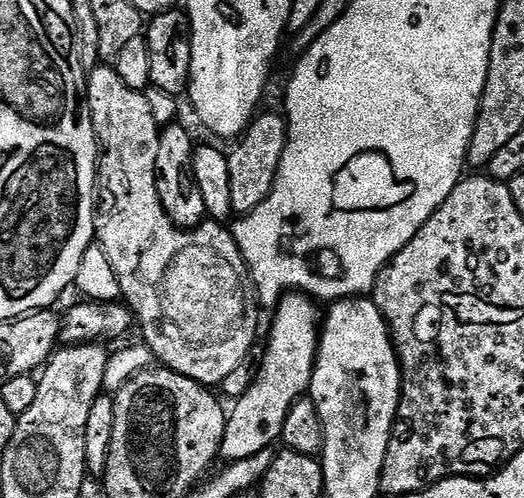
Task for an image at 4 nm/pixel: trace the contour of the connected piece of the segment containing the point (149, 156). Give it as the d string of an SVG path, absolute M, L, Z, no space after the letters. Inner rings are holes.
M98 66L87 76L87 105L91 111L91 121L95 127L95 136L99 139L101 159L97 173L97 215L95 217L95 240L98 247L105 250L109 262L115 271L117 288L123 291L122 299L128 308L138 310L149 322L157 319L155 301L155 279L163 276L167 260L175 253L175 248L183 245L185 231L176 228L167 217L165 206L159 197L159 171L157 154L159 153L159 133L161 124L155 121L155 112L151 109L148 97L137 90L129 90L125 82L116 74L114 67Z

